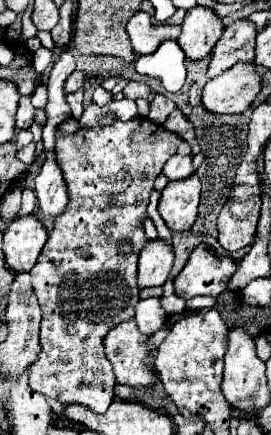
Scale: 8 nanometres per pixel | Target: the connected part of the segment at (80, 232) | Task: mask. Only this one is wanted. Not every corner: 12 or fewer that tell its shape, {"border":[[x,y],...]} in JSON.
{"border":[[146,117],[56,131],[70,207],[32,287],[30,389],[104,413],[102,339],[134,317],[154,179]]}

